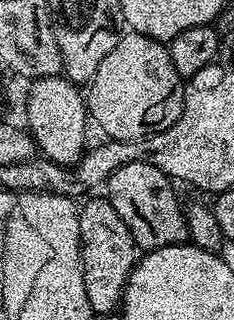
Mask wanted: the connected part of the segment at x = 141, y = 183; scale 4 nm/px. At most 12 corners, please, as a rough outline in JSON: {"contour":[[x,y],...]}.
{"contour":[[155,165],[111,173],[107,198],[142,252],[188,240],[178,188]]}

